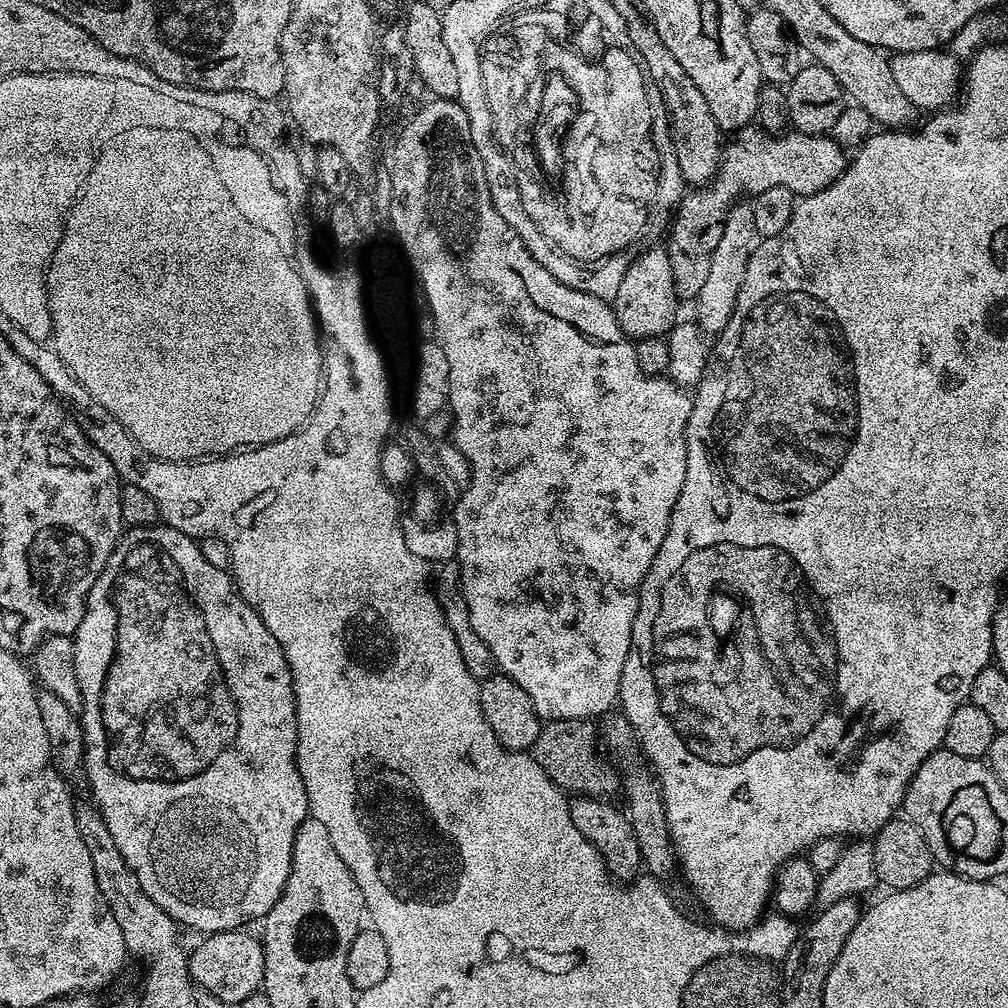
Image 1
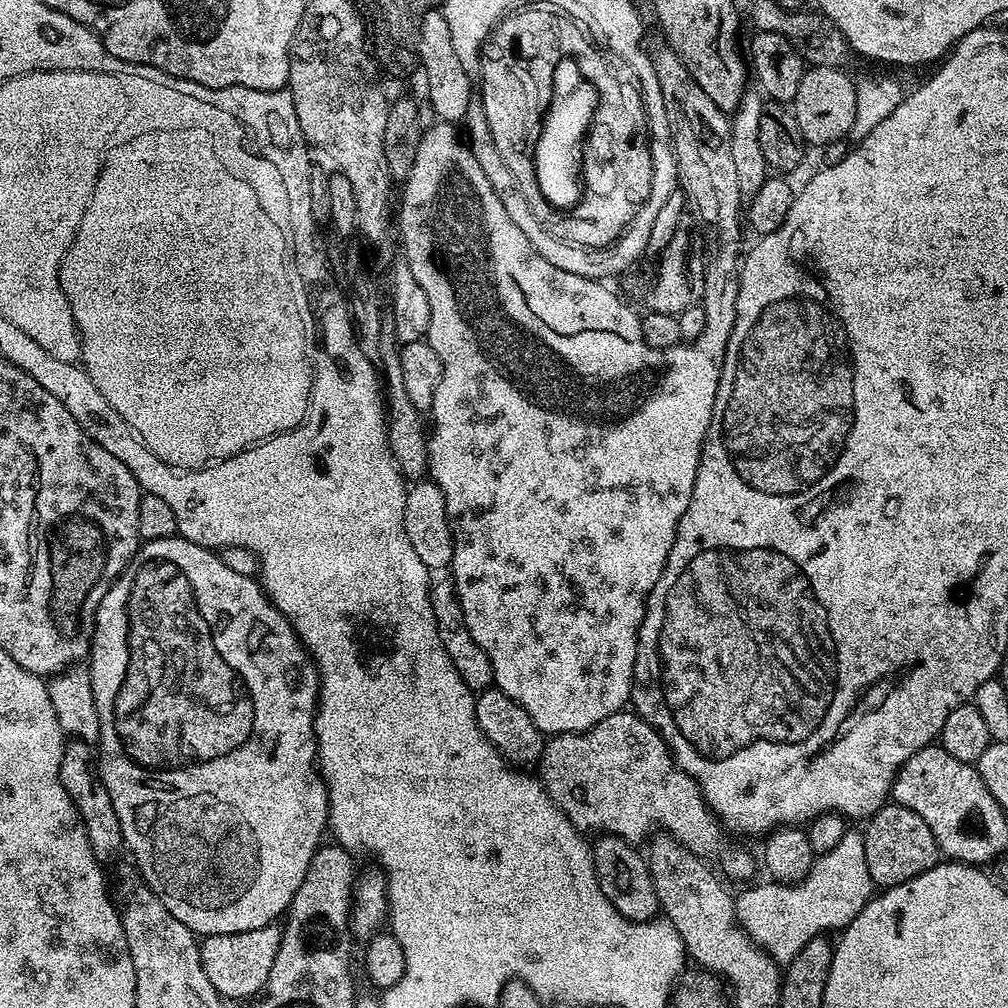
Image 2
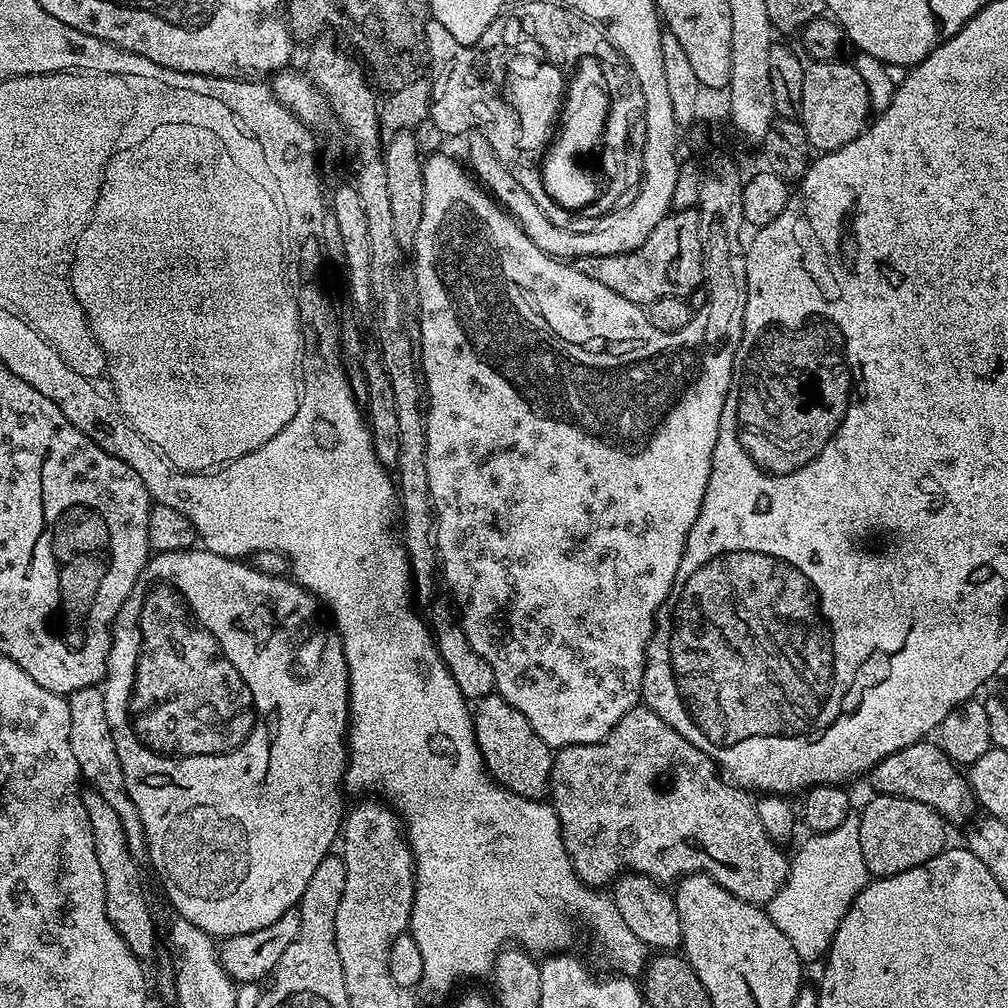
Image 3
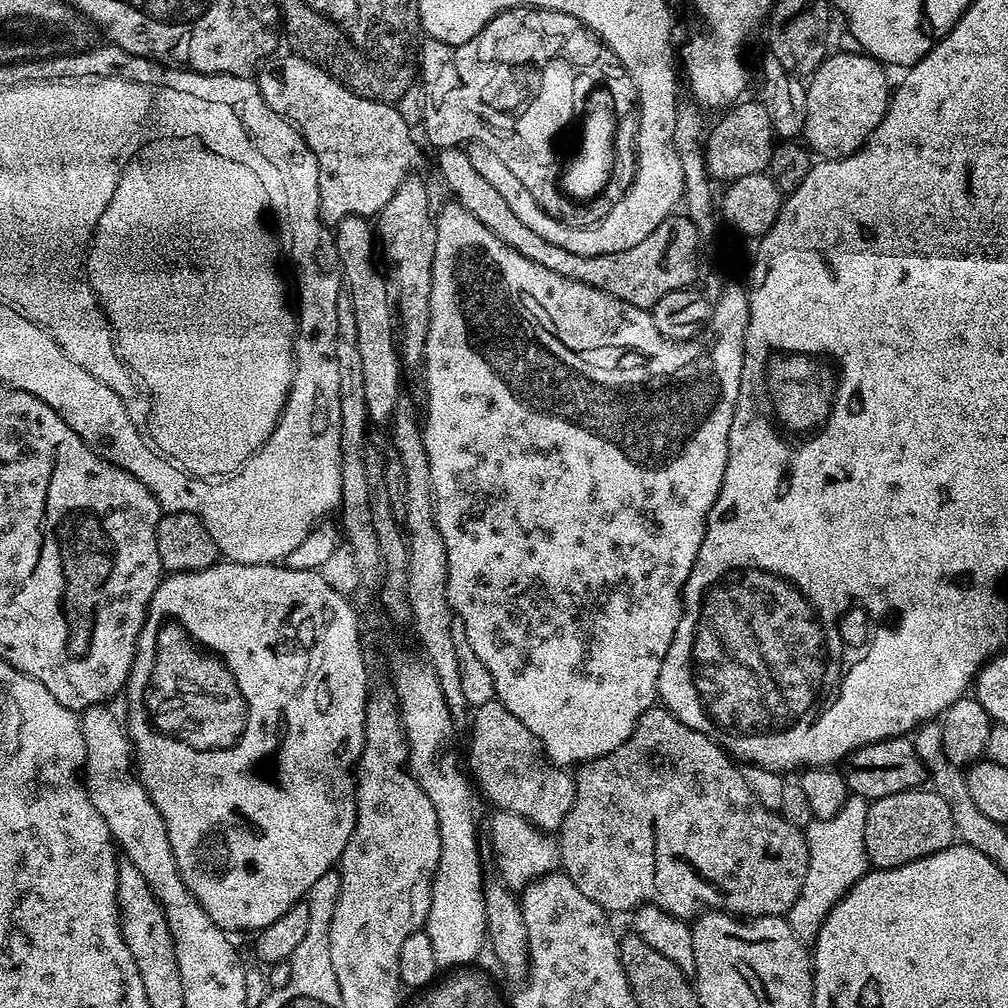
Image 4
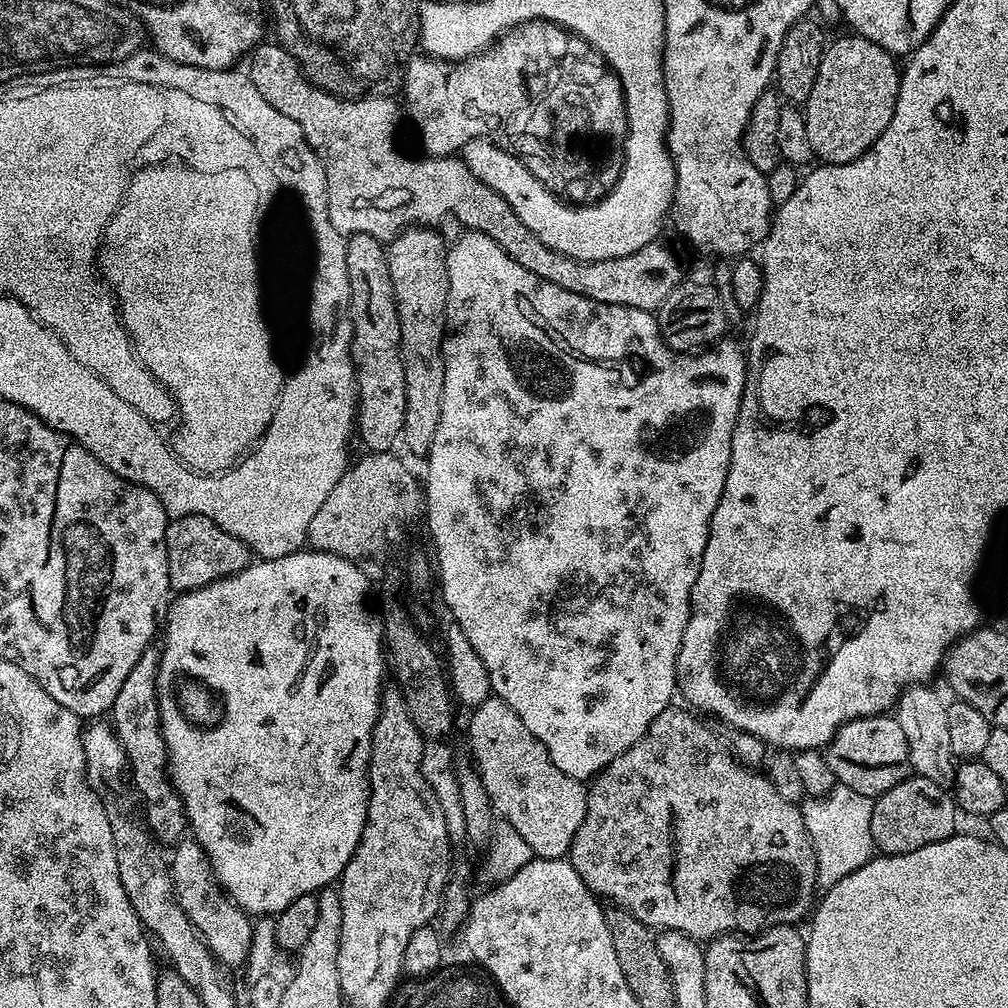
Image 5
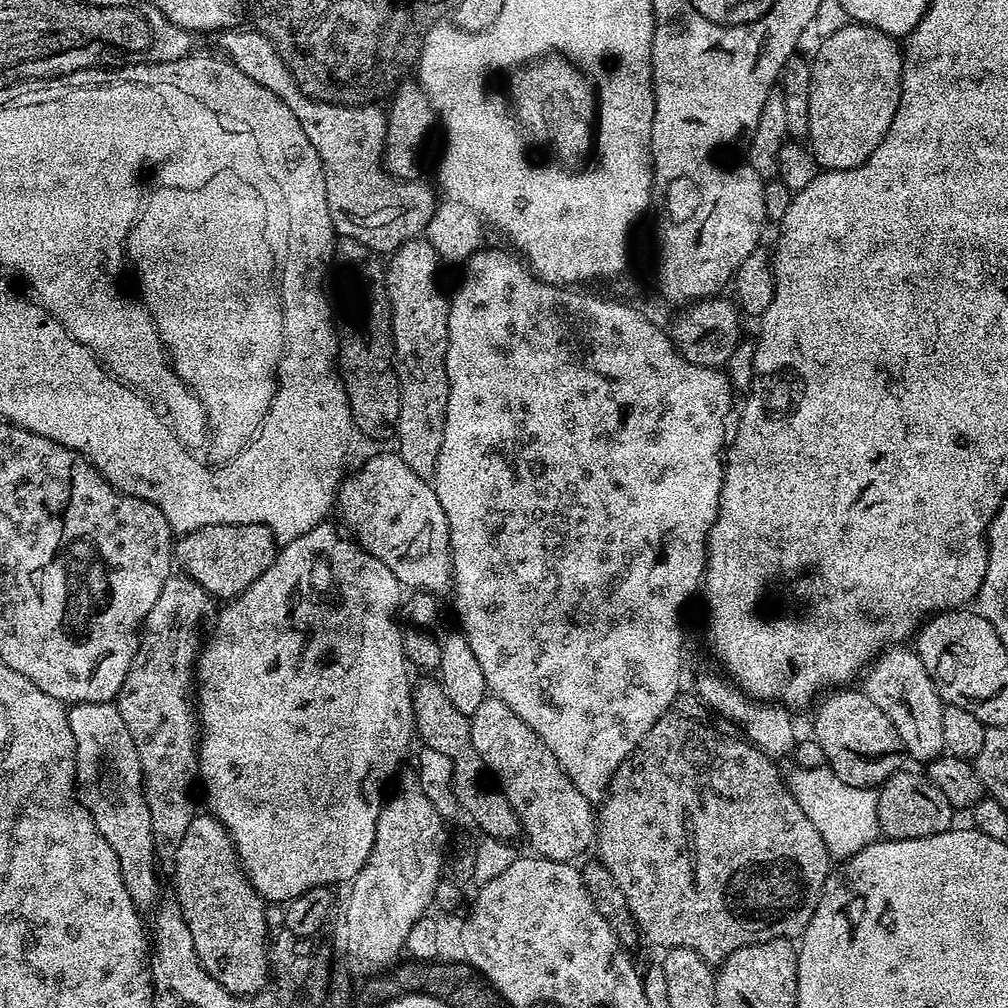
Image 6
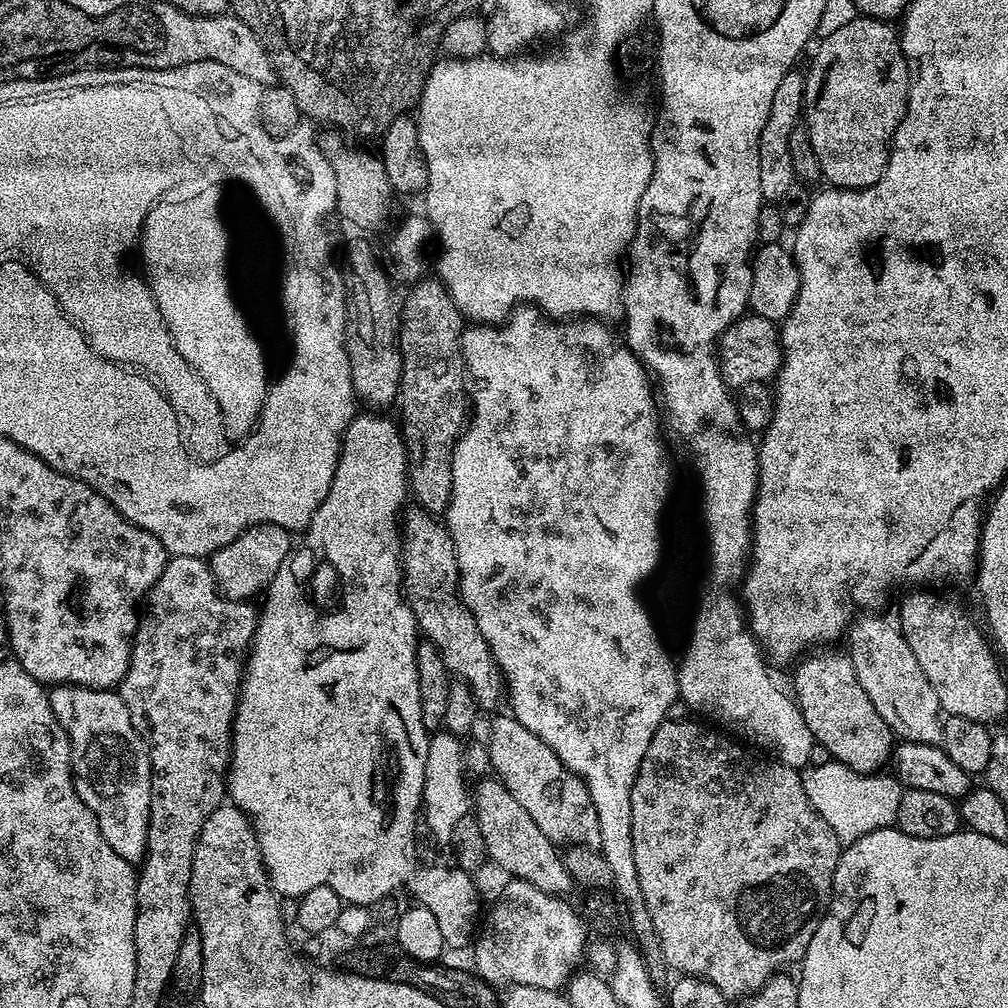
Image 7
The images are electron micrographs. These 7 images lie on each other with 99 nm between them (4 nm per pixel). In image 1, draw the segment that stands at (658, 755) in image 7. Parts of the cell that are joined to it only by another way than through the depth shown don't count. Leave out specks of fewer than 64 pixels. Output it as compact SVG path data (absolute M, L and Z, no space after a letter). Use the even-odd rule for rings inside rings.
M549 720L541 727L530 755L565 793L612 798L621 787L617 769L606 759L598 743L598 728L595 723L586 720Z

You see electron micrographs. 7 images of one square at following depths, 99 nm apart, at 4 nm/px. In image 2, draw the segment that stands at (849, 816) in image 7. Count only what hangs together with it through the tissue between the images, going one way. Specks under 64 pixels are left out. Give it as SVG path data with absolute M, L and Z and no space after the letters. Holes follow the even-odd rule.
M850 830L842 834L842 842L834 846L834 850L821 852L813 859L805 876L795 882L778 884L767 882L735 897L736 919L748 937L760 945L777 964L786 966L794 958L798 958L798 950L806 946L816 936L831 933L831 928L843 930L861 910L868 905L874 895L874 885L870 878L870 870L866 866L866 842L863 831Z

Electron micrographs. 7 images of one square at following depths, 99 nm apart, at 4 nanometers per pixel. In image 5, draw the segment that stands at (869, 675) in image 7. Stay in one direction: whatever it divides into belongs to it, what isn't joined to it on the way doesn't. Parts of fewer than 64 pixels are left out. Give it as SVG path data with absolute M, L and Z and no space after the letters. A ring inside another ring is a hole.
M928 686L905 688L894 705L896 721L902 726L902 734L906 734L906 746L910 750L912 772L922 778L930 778L930 782L943 788L948 788L955 781L958 767L954 750L950 750L947 713L945 701L940 701L939 694L931 692Z

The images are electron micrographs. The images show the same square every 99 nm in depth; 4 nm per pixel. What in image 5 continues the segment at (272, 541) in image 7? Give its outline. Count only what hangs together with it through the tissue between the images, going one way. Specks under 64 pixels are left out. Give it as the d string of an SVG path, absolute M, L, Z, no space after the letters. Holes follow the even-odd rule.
M177 516L169 519L166 530L168 586L173 593L189 592L241 572L250 563L250 550L238 538L226 534L205 516Z

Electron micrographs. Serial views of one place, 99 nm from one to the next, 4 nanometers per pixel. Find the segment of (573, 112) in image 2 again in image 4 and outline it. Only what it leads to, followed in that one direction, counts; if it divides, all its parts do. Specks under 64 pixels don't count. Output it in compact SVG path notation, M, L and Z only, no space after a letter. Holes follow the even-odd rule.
M609 87L596 88L588 96L582 121L582 138L578 152L571 158L570 164L561 173L561 188L569 199L585 202L599 197L609 187L612 180L615 158L615 136L619 115L616 110L612 91Z

